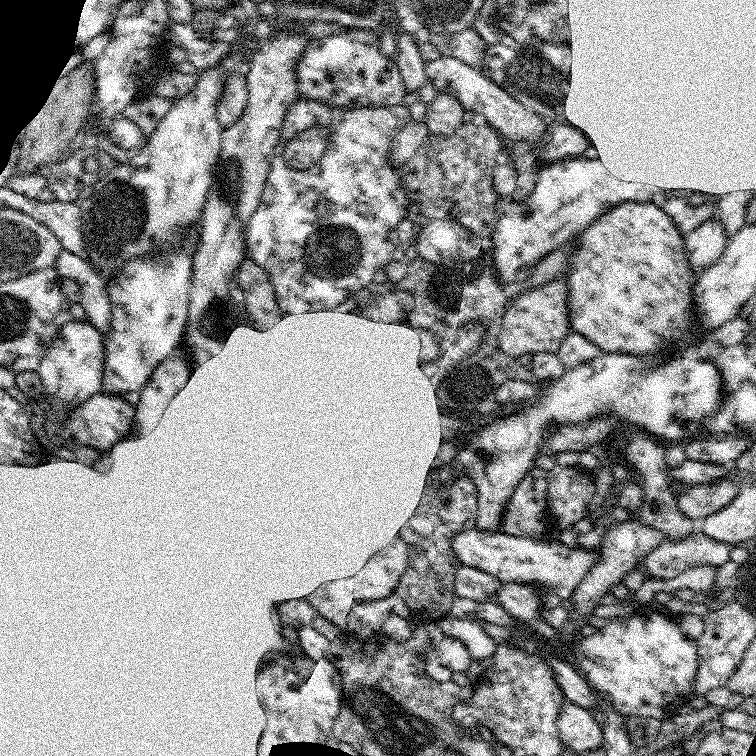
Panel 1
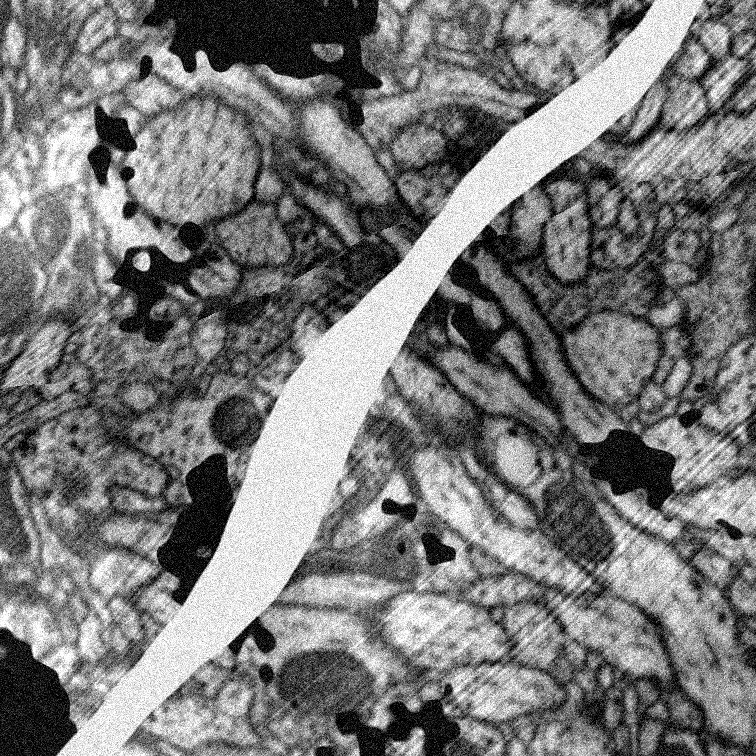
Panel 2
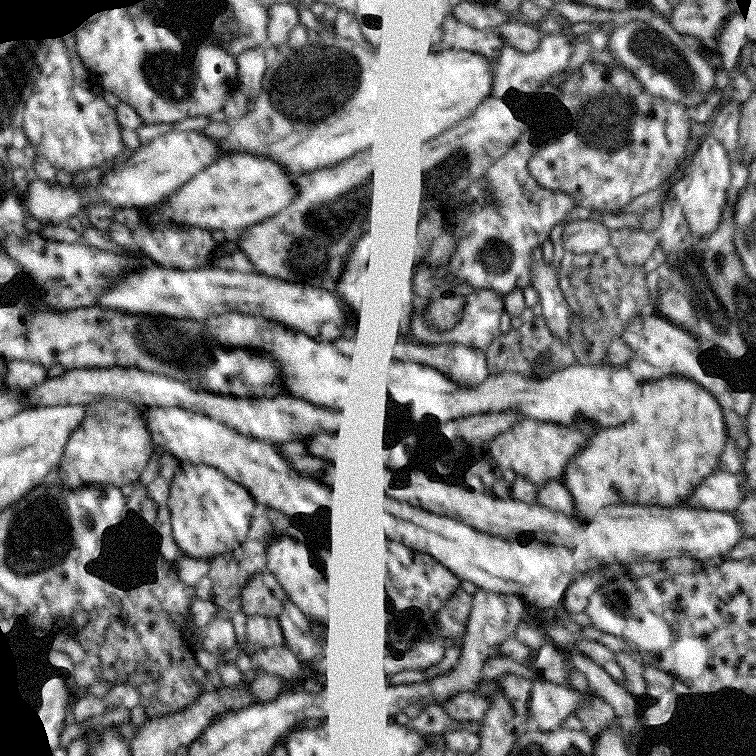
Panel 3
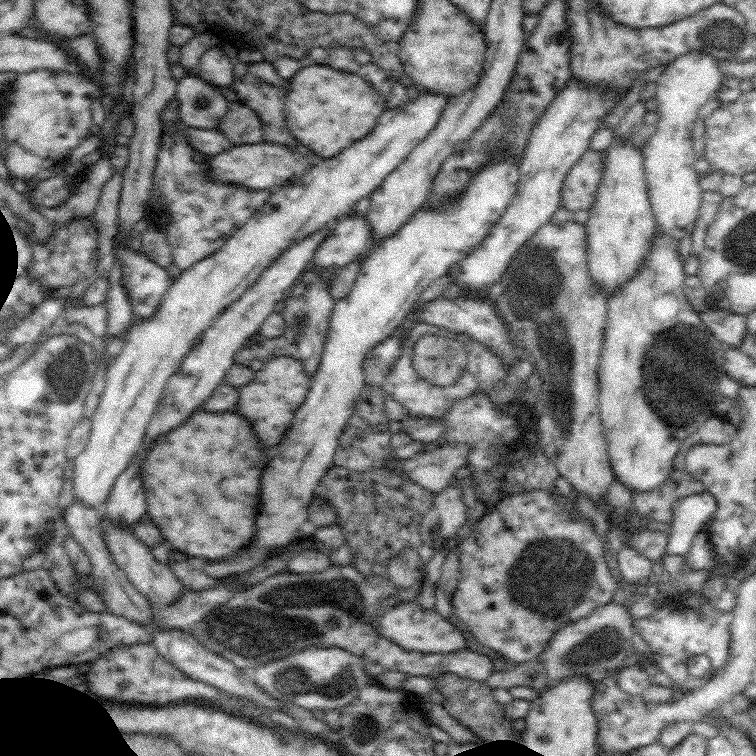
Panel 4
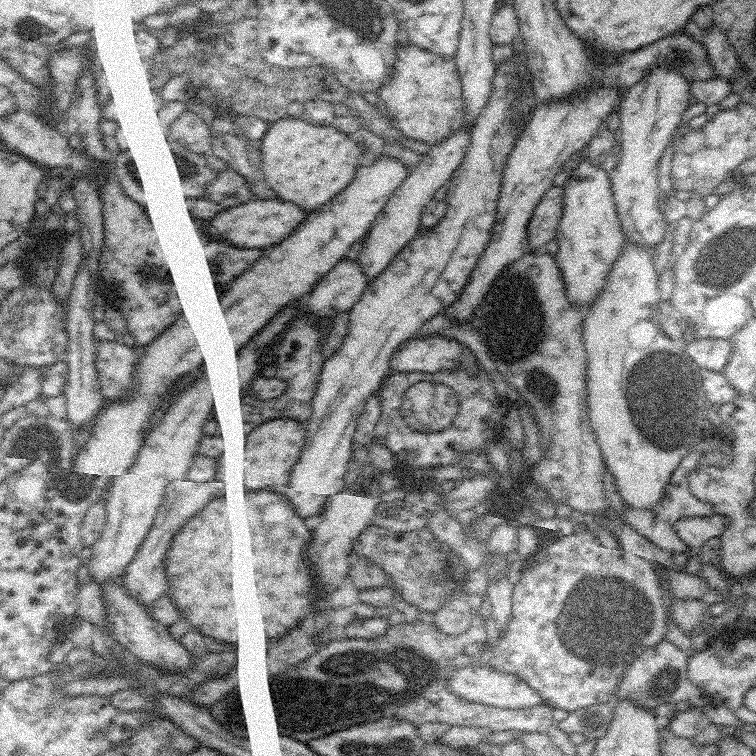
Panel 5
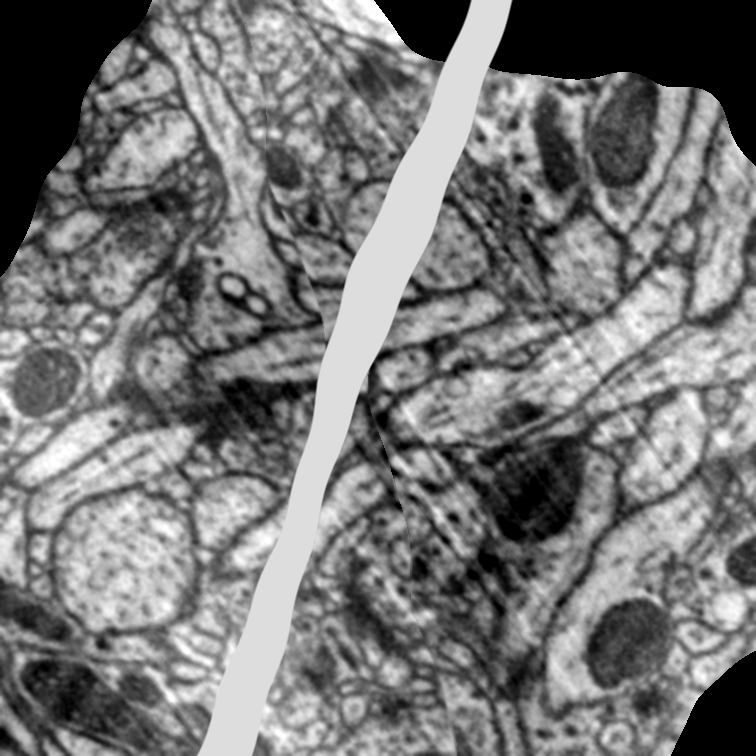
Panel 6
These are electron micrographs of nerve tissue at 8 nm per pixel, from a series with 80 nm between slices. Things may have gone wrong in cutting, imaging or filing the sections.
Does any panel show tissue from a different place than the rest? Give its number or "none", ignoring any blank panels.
none

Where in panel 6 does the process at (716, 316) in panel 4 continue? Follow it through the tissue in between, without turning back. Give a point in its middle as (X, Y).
(699, 639)

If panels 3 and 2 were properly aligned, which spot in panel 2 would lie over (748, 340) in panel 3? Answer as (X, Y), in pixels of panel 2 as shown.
(70, 219)

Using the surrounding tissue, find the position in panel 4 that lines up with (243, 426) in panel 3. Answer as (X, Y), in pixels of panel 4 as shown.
(396, 179)

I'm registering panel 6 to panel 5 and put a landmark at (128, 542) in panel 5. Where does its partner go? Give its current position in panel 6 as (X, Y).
(44, 477)

